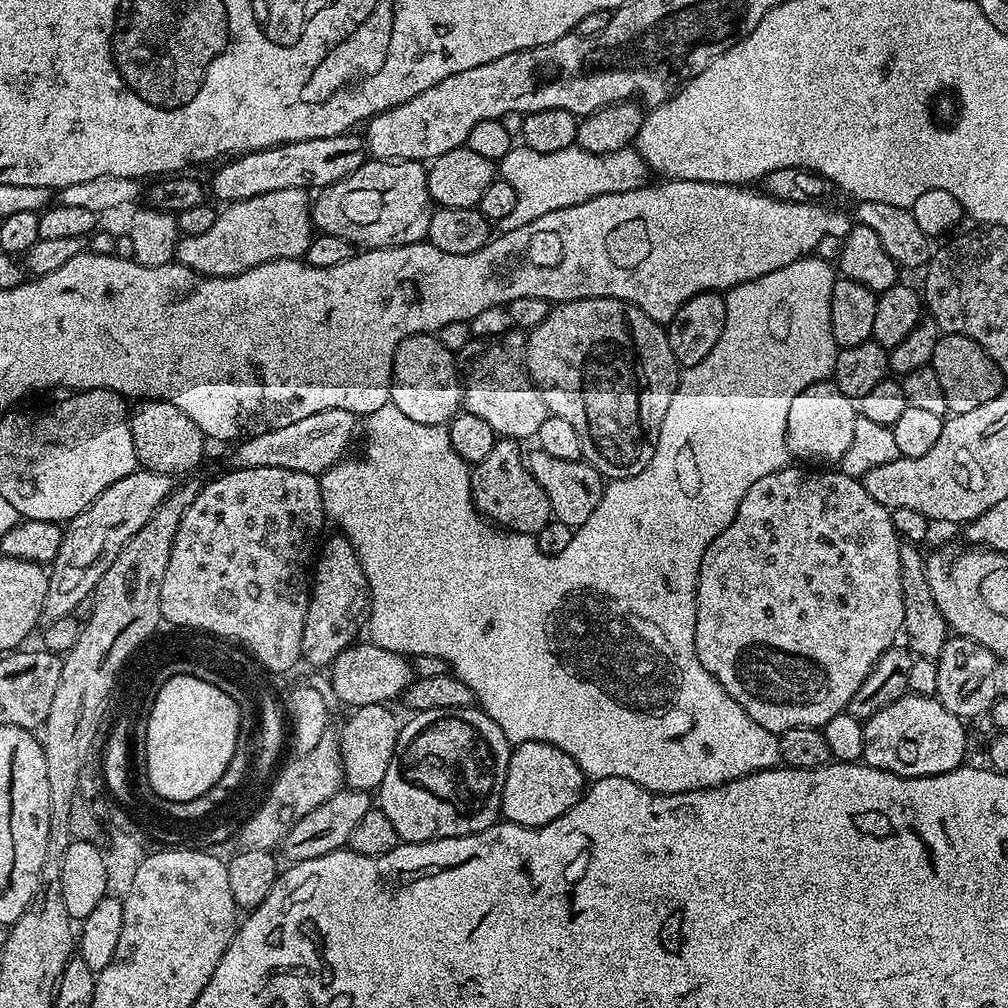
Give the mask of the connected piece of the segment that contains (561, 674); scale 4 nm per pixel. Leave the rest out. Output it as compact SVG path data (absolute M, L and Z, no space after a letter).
M805 254L786 266L727 289L723 293L726 326L722 326L722 334L718 342L714 342L714 350L710 350L702 362L681 371L674 398L670 398L670 410L666 410L666 418L662 418L662 430L658 434L654 458L650 458L642 474L605 483L598 510L586 518L582 528L573 531L570 546L566 546L566 550L557 556L542 554L536 545L535 535L509 532L481 516L476 503L472 501L470 466L458 455L454 446L450 446L450 434L445 425L414 422L414 418L406 418L406 414L402 414L402 410L391 403L382 406L382 410L368 413L362 420L364 456L357 460L342 459L333 468L320 473L318 479L325 517L340 527L337 529L356 551L358 562L365 572L371 596L367 619L370 628L372 626L371 643L408 658L434 655L444 661L451 675L470 686L475 703L496 723L498 730L506 734L509 745L533 740L558 746L558 750L568 754L584 771L585 777L592 780L611 776L626 778L630 782L638 782L638 786L651 792L674 794L699 788L716 788L719 784L737 780L751 772L777 767L781 763L777 733L758 726L758 722L754 722L754 718L750 718L750 714L746 714L746 710L742 710L742 706L738 706L738 702L726 694L710 670L698 662L696 587L702 558L710 542L714 542L714 538L718 538L718 534L722 534L722 530L734 522L734 514L738 514L738 506L742 498L746 498L746 490L750 490L758 478L766 478L766 474L774 474L780 468L789 467L786 414L790 414L790 402L794 402L794 398L798 398L798 394L802 394L802 390L811 384L827 381L833 375L838 349L830 330L830 294L837 278L837 269L829 261L820 260L815 254Z

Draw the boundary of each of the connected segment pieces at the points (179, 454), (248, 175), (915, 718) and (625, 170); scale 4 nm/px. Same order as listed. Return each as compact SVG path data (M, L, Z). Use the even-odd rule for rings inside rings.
M137 399L131 405L128 425L134 438L136 462L143 471L179 478L194 471L204 456L204 431L194 426L194 418L182 414L182 410L170 402Z
M351 131L343 132L337 136L330 136L328 138L310 138L309 140L295 140L289 144L278 144L270 148L260 148L256 152L247 152L245 154L237 155L235 158L229 159L227 162L221 163L224 164L216 173L212 176L212 188L210 184L210 192L217 196L218 199L224 200L220 202L231 202L234 200L245 200L246 198L254 198L258 194L268 194L270 190L288 190L290 188L303 188L308 190L323 190L329 188L332 184L337 184L342 178L346 178L354 170L358 170L364 163L366 163L366 145L359 135L353 134Z
M905 694L890 702L885 708L879 708L864 726L864 755L863 763L872 768L893 772L899 776L937 776L961 767L965 763L964 751L968 748L968 736L964 733L965 721L959 716L950 714L946 706L930 696L914 696Z
M520 144L513 146L498 162L498 174L502 180L510 182L516 196L513 213L496 222L497 231L501 233L526 226L551 210L578 205L606 193L641 188L647 183L646 176L649 176L650 170L647 161L630 146L598 155L582 150L576 144L566 150L550 152L536 151Z

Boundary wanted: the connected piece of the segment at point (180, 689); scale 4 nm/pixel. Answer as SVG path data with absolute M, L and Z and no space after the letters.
M181 675L169 678L168 681L156 692L155 696L151 697L151 708L146 712L148 717L148 725L144 728L144 764L148 767L148 784L149 789L153 793L159 795L162 799L168 800L188 800L196 799L199 796L205 795L212 791L219 780L221 774L226 770L227 764L234 754L236 739L238 738L240 726L239 706L231 700L229 696L223 693L218 686L211 685L210 682L202 681L190 675Z

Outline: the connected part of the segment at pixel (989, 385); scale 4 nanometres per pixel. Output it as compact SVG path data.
M962 334L941 335L938 346L934 346L934 358L930 366L934 374L938 374L942 394L946 394L946 406L952 414L966 414L966 410L974 410L974 406L990 402L990 398L1000 395L1006 388L1006 378L988 357L986 350Z

